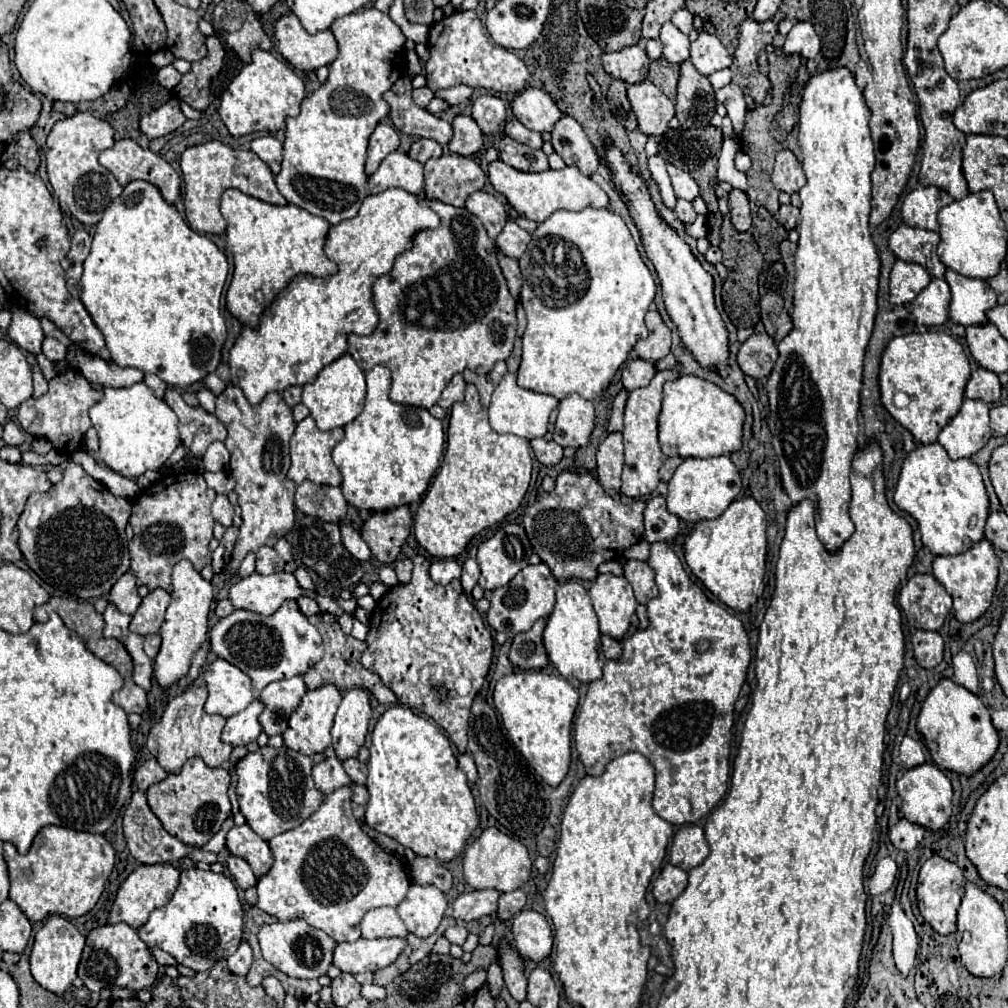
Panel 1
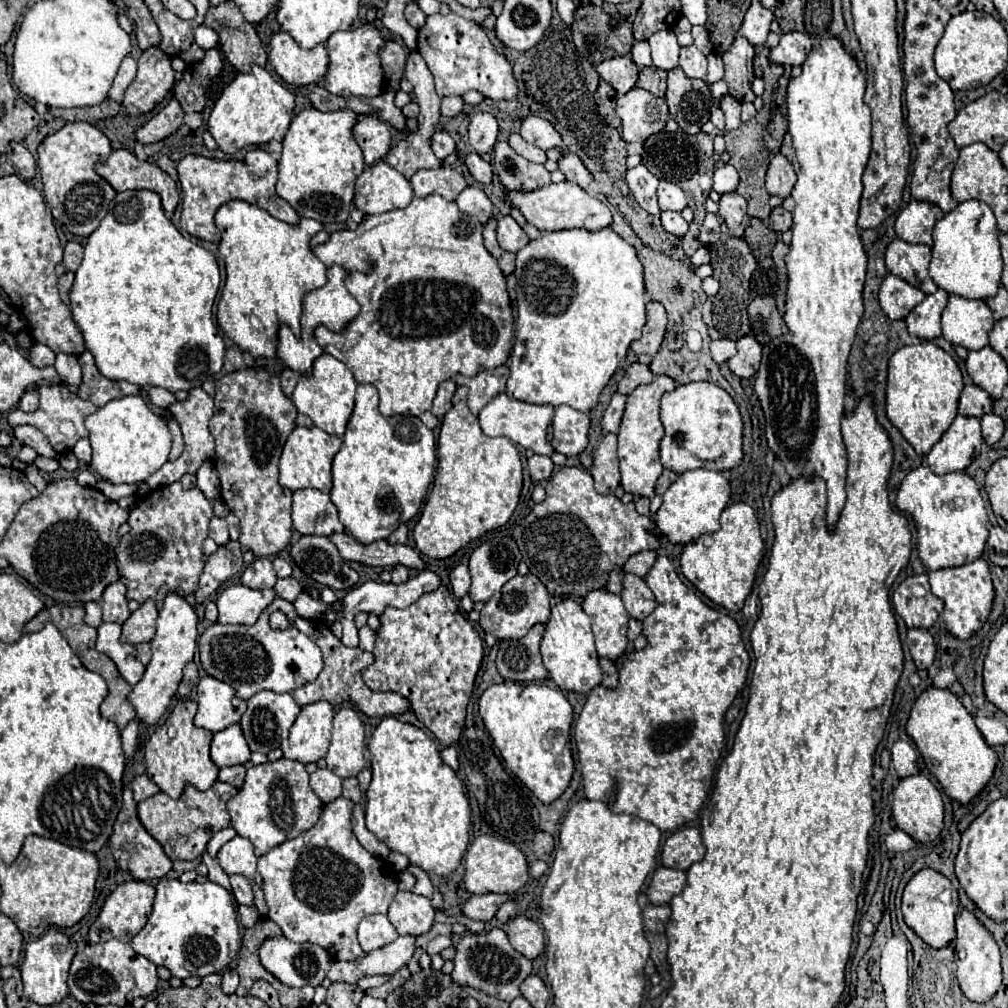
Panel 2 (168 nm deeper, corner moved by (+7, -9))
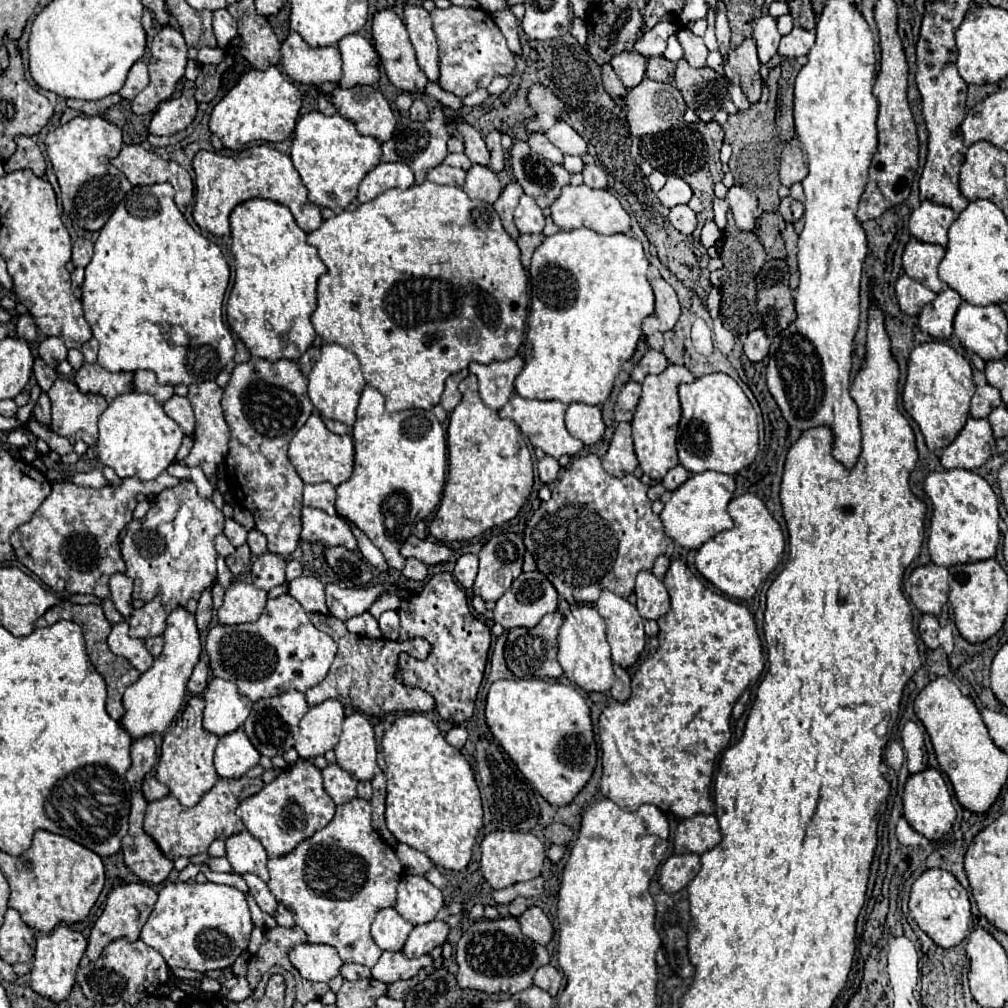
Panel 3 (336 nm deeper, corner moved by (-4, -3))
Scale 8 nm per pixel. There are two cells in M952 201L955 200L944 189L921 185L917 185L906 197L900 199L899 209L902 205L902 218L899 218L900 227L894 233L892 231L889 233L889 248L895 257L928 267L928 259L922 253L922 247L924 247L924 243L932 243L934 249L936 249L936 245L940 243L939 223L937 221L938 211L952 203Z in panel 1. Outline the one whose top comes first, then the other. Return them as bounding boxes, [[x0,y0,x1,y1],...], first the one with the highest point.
[[899,185,955,231],[889,221,940,267]]

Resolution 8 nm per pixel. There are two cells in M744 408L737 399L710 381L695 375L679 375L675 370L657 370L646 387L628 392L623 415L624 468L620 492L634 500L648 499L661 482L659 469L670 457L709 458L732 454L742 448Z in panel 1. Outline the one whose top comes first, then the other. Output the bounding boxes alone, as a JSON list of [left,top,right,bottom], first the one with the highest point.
[[620,370,679,500],[657,375,744,458]]

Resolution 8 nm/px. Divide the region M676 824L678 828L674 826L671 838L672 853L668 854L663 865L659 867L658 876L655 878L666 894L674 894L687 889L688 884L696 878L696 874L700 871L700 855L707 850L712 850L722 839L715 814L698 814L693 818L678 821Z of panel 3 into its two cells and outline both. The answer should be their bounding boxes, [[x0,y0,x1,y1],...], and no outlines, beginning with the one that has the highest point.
[[671,814,722,854],[656,854,700,894]]

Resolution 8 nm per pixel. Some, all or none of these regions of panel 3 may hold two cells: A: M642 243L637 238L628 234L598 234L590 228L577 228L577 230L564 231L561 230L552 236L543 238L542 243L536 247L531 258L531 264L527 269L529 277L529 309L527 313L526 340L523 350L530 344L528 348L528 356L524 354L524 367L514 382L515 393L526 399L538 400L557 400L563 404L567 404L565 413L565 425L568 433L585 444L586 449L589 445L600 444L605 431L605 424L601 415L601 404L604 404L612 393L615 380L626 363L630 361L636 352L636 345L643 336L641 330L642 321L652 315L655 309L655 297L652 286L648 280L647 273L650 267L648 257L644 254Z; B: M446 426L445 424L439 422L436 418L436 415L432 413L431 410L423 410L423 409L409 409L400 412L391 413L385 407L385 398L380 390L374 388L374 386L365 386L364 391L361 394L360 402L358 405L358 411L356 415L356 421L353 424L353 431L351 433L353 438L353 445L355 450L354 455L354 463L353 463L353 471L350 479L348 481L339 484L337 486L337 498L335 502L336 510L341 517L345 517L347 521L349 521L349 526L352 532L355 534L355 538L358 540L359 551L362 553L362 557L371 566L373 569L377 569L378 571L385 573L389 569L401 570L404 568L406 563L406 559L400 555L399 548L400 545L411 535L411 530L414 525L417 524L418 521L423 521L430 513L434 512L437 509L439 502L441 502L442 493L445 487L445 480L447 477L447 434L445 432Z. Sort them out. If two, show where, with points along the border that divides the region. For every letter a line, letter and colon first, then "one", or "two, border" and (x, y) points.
A: two, border (567, 405), (574, 401), (580, 401), (600, 407)
B: two, border (349, 521), (351, 520), (379, 549), (389, 568)

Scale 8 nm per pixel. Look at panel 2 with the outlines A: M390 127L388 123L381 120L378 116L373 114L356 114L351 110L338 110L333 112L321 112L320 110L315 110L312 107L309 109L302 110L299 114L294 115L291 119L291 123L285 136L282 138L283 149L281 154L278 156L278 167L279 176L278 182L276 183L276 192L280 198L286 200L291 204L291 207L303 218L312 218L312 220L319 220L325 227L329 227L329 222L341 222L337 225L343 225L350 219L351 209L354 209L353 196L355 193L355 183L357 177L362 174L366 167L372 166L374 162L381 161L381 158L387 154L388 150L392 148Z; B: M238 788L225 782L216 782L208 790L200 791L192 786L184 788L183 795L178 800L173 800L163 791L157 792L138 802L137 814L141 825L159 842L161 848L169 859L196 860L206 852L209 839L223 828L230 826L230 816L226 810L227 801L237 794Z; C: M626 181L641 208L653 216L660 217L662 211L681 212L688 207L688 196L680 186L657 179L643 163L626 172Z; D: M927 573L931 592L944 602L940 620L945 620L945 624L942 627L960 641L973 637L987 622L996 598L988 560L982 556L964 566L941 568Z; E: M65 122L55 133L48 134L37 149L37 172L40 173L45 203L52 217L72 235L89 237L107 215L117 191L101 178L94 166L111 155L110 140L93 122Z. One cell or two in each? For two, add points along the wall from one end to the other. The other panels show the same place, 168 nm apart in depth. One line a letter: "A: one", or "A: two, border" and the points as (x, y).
A: two, border (357, 114), (351, 133), (363, 154), (366, 166)
B: one
C: two, border (660, 179), (657, 183), (655, 198), (661, 211)
D: one
E: one

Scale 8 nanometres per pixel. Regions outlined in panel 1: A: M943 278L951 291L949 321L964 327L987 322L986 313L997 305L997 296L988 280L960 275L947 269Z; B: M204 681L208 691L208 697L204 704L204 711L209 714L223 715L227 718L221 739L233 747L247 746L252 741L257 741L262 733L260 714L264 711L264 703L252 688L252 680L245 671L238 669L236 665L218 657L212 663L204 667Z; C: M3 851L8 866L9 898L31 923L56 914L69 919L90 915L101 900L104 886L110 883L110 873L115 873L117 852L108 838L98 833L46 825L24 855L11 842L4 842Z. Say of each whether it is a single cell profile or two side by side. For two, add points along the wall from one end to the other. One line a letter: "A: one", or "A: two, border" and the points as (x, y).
A: one
B: two, border (256, 694), (244, 708), (227, 718)
C: one

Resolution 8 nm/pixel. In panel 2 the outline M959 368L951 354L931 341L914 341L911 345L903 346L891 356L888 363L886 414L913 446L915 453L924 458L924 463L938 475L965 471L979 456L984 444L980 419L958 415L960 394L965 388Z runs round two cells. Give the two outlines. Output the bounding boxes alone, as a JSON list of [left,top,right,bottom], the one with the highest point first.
[[886,341,965,459],[924,415,983,475]]

